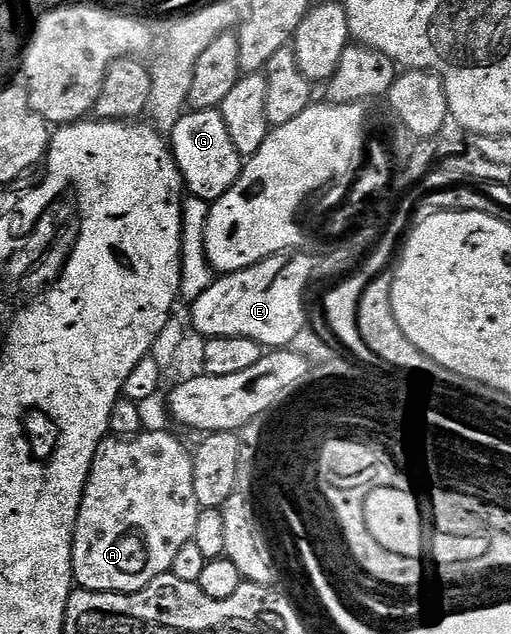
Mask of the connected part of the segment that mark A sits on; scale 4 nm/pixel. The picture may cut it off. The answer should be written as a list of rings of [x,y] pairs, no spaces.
[[[142,430],[141,434],[135,435],[131,439],[106,437],[95,453],[93,464],[91,465],[91,473],[87,477],[81,508],[77,514],[77,524],[73,530],[73,578],[78,588],[86,591],[118,591],[120,595],[130,595],[136,591],[142,591],[147,584],[155,581],[155,577],[170,574],[179,549],[183,549],[183,545],[193,542],[195,525],[199,522],[199,513],[203,510],[195,497],[193,451],[190,448],[185,448],[169,431],[149,430]]]

